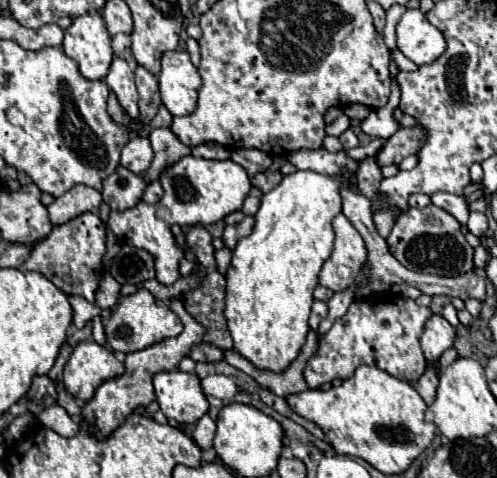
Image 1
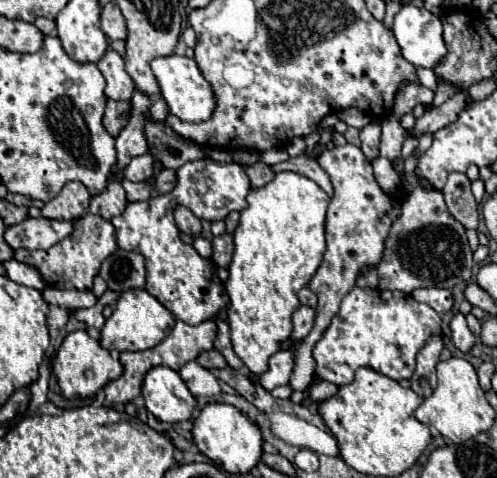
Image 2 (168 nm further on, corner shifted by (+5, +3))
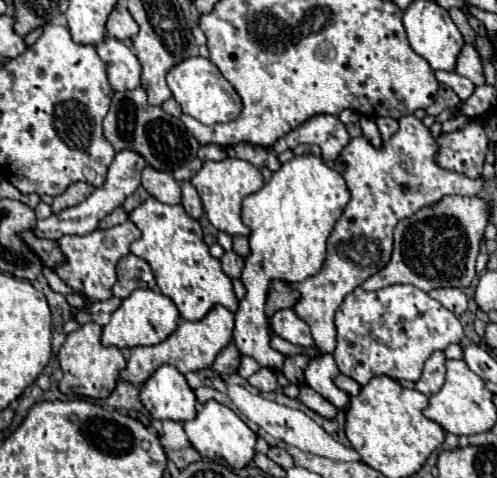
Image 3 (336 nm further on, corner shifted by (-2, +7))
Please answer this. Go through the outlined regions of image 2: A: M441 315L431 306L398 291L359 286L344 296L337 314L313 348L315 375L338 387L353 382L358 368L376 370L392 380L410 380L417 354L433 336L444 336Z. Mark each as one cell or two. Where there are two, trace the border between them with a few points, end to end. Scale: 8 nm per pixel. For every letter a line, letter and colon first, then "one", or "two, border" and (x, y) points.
A: one

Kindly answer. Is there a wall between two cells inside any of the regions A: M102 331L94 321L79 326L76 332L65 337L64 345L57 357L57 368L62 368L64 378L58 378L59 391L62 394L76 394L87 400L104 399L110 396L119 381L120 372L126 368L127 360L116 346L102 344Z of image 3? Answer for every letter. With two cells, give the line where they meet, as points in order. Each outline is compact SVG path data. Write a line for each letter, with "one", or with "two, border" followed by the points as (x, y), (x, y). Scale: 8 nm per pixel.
A: one

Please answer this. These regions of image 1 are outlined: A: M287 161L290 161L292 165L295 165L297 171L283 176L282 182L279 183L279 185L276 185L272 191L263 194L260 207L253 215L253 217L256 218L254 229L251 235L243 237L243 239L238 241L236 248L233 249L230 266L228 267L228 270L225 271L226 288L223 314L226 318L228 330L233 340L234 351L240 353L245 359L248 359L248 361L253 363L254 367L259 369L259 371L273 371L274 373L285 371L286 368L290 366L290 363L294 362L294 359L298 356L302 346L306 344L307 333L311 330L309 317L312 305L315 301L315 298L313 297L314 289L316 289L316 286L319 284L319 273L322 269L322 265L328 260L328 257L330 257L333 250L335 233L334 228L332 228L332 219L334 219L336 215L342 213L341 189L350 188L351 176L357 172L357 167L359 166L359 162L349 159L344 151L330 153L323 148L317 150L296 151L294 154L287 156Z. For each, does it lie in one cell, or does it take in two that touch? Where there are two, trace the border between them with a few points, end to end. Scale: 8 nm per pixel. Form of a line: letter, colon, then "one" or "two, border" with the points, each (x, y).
A: two, border (297, 170), (313, 169), (324, 174), (335, 174), (343, 166), (347, 166), (354, 172)

